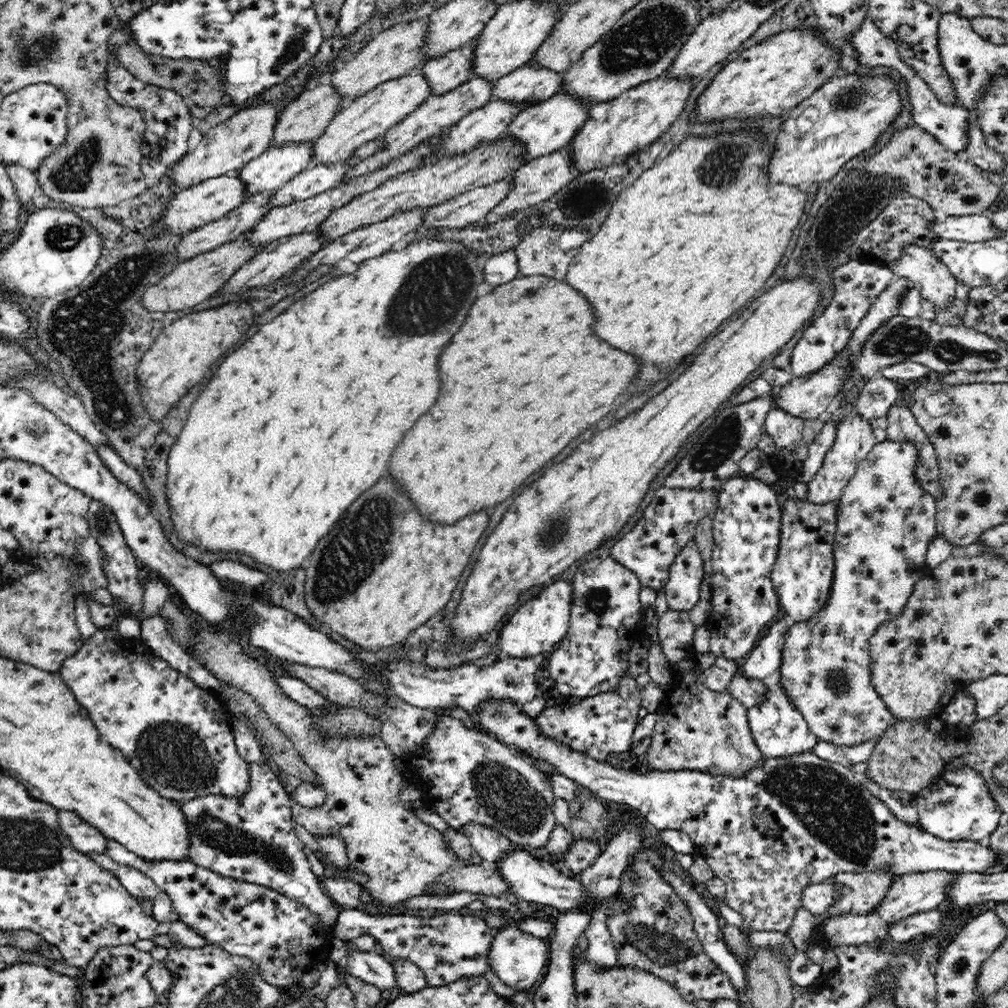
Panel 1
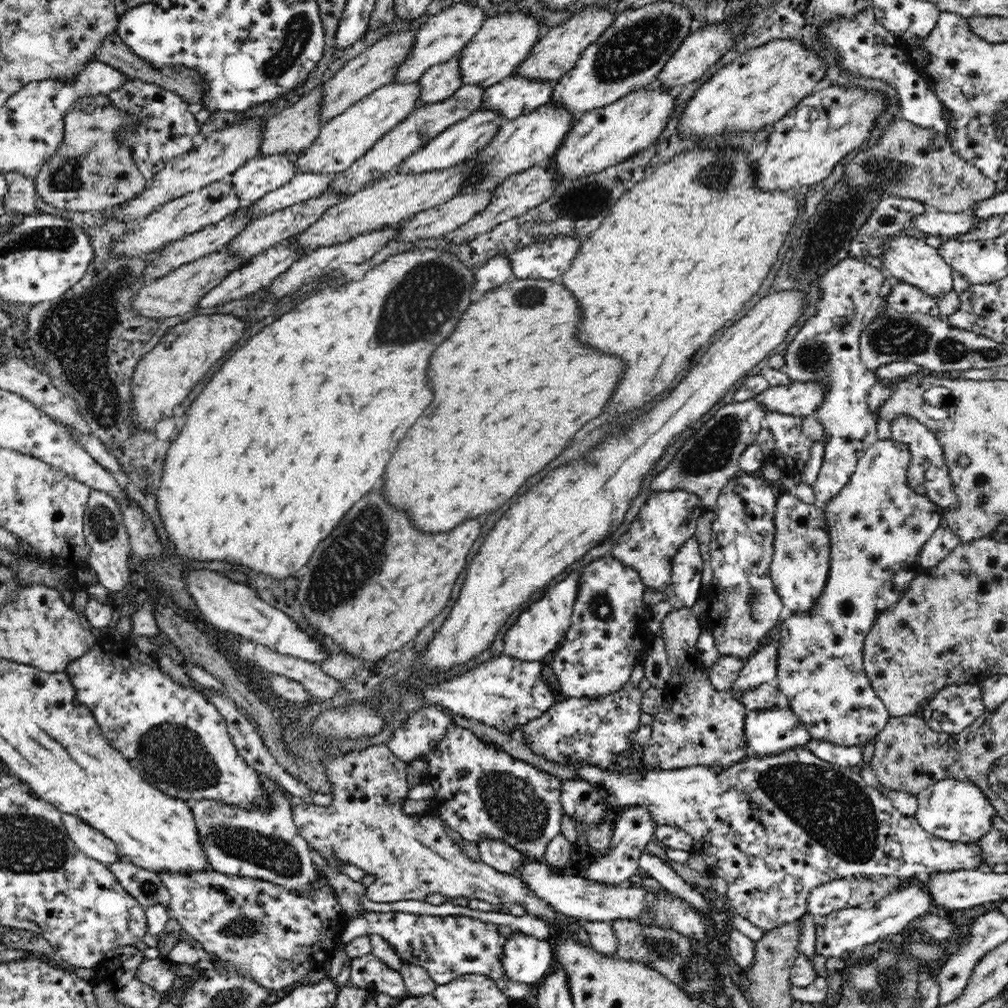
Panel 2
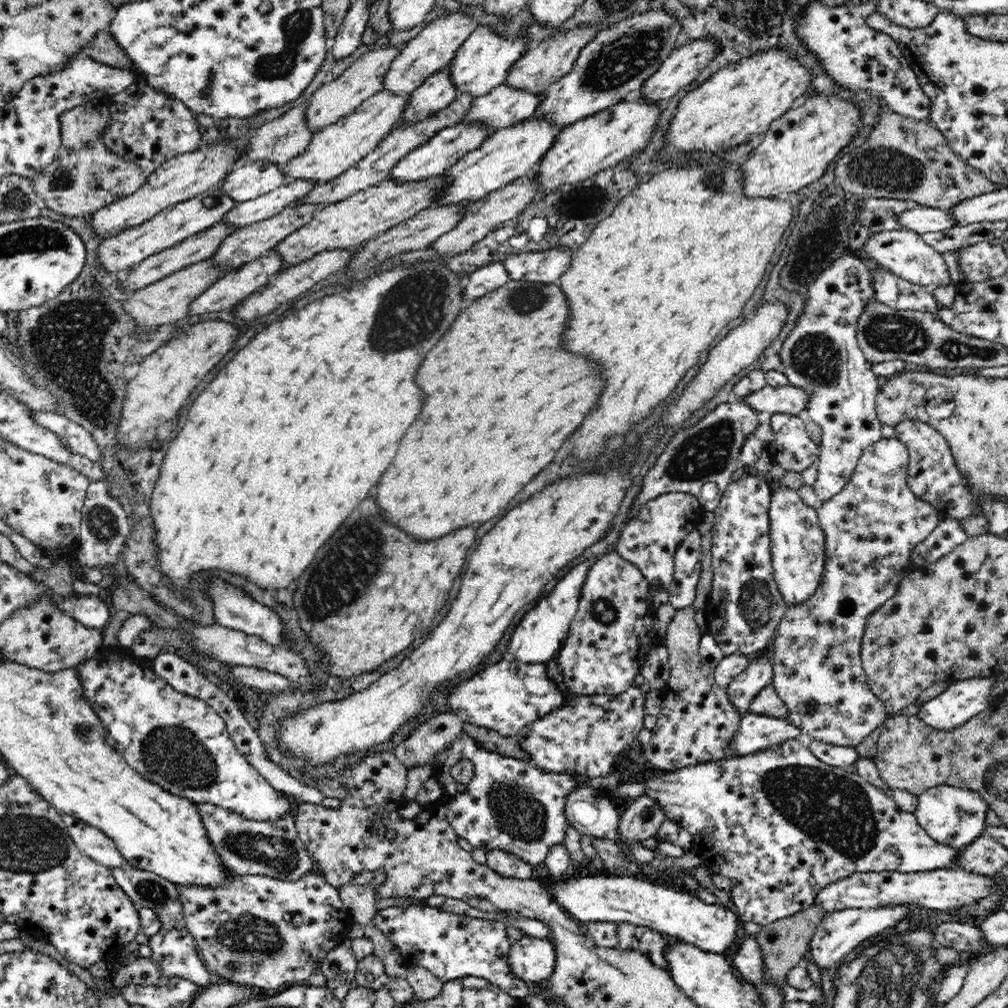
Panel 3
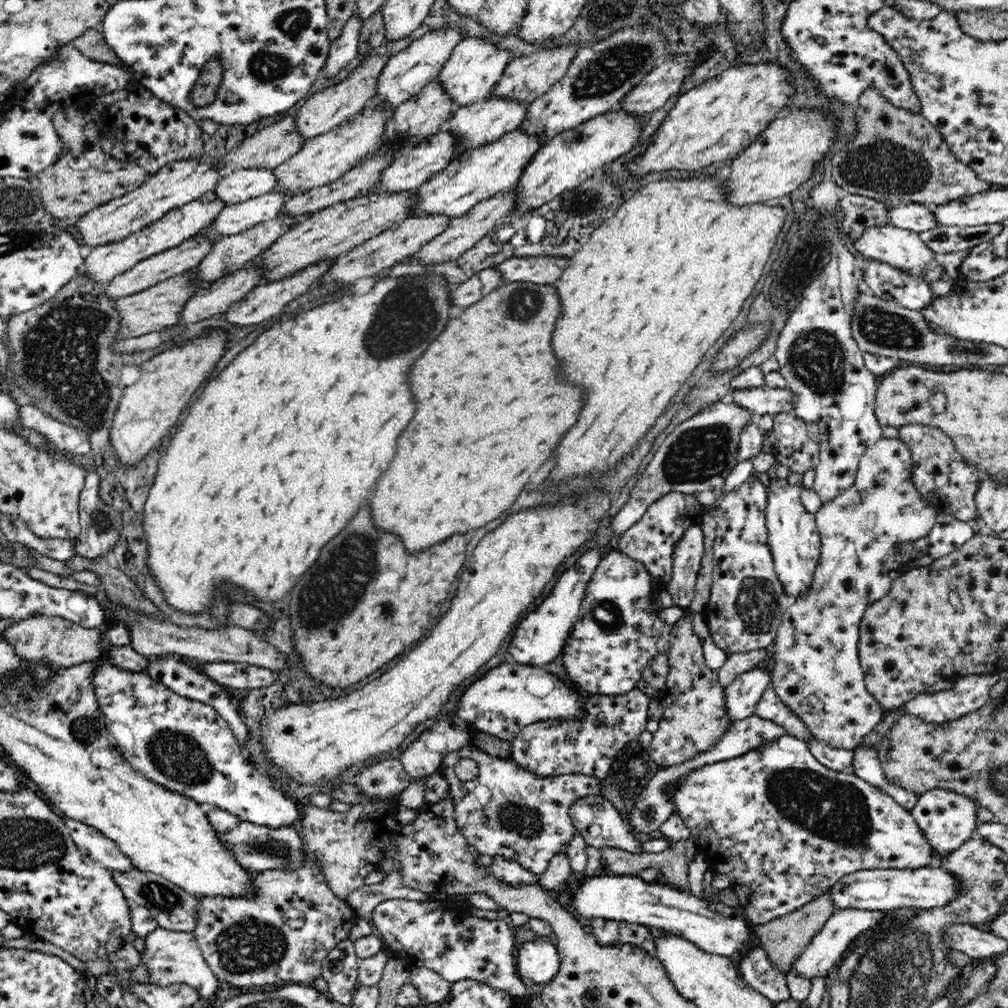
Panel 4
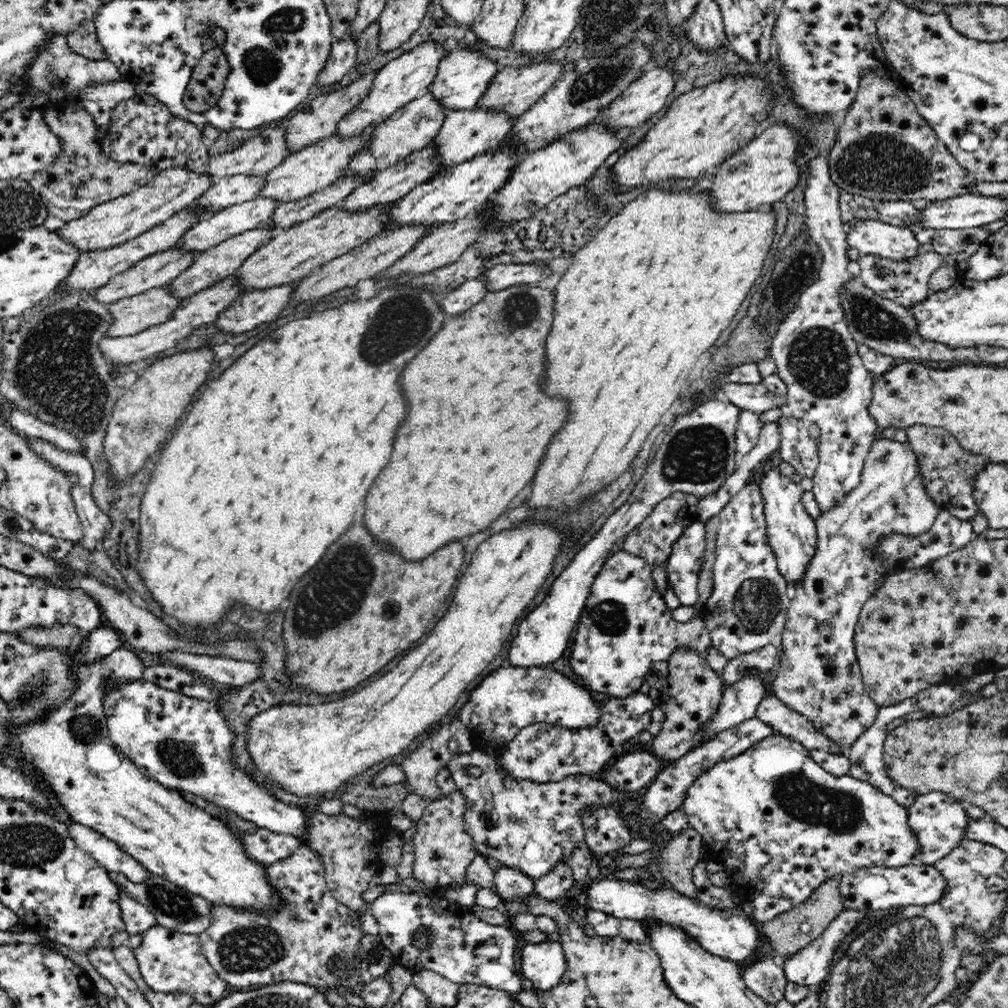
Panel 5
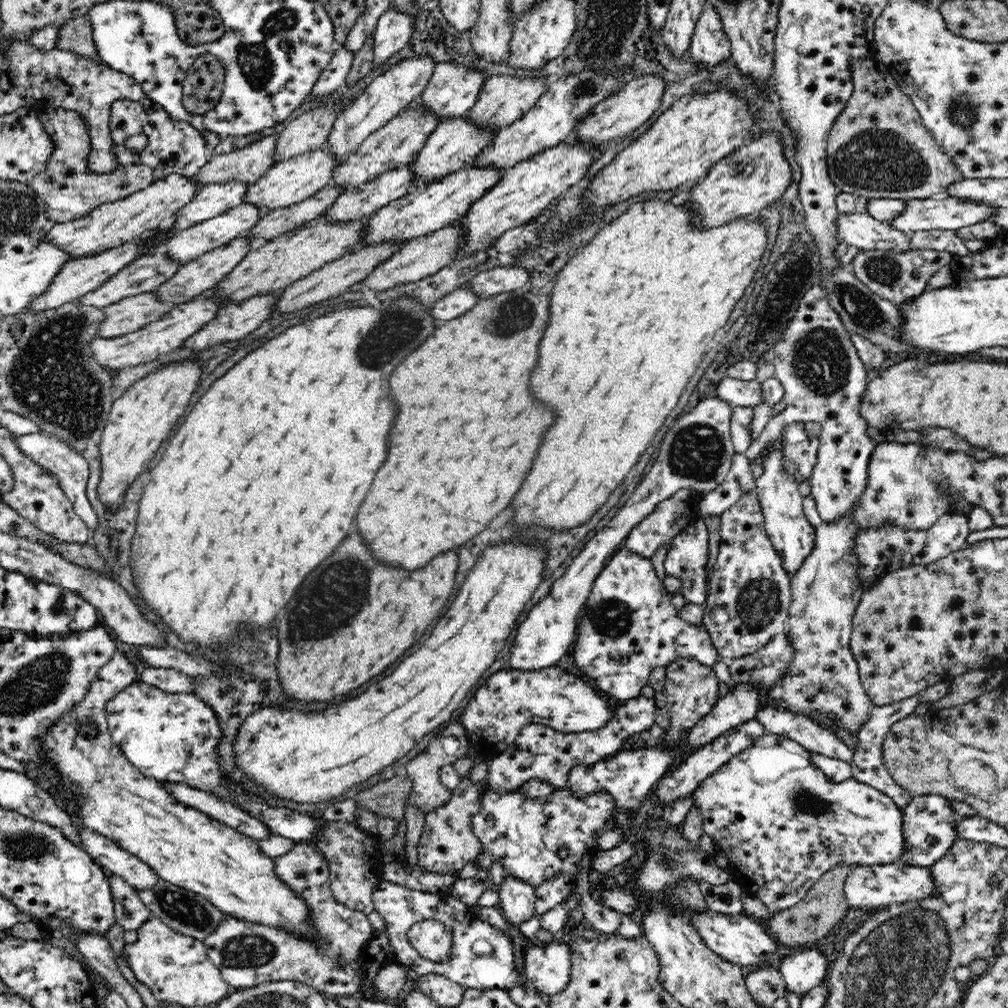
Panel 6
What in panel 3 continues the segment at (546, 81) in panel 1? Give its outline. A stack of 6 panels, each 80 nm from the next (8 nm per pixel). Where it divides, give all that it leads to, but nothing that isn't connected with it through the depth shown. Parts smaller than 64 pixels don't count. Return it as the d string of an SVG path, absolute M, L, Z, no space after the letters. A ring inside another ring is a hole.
M504 82L476 98L473 108L465 114L462 121L484 121L490 134L493 134L503 127L514 126L523 119L531 118L545 98L544 91L536 93Z

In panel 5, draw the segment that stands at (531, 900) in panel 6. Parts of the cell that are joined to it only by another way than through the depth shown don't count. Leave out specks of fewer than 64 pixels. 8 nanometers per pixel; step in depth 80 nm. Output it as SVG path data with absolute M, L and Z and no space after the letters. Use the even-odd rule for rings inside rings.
M501 864L500 868L494 870L494 883L497 887L500 900L506 899L503 911L508 914L510 919L516 914L526 914L527 910L521 900L531 891L535 891L534 879L526 876L523 872L515 868L508 868Z

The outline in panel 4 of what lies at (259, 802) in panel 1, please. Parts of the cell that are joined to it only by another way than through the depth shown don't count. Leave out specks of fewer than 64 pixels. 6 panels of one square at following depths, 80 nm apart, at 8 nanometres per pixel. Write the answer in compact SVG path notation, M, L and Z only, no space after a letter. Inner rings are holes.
M212 807L206 813L210 825L214 827L214 832L218 835L218 840L222 845L226 845L226 850L234 861L246 872L261 873L270 869L286 869L286 872L296 872L305 864L306 849L302 837L296 826L258 826L252 822L246 822L230 814L229 811L220 807Z

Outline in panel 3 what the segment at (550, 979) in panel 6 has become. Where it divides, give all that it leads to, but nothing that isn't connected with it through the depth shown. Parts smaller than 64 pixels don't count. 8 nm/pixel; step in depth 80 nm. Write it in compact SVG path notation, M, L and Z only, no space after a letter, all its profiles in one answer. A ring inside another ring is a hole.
M525 935L514 941L507 951L507 966L524 982L540 982L550 978L556 966L556 951L550 939Z

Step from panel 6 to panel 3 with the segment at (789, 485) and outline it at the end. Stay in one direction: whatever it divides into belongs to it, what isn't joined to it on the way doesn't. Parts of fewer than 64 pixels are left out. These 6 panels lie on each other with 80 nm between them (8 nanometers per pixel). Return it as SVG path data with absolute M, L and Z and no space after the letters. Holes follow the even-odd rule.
M806 484L797 490L780 485L773 491L769 506L772 573L788 606L804 604L813 597L825 572L826 534L812 507L818 499L814 487Z

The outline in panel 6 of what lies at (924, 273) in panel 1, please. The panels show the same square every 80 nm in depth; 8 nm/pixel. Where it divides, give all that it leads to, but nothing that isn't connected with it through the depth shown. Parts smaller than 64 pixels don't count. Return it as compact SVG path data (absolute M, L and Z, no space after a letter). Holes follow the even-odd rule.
M840 213L837 218L837 235L840 240L860 250L907 251L910 235L900 232L888 222L880 222L869 213Z

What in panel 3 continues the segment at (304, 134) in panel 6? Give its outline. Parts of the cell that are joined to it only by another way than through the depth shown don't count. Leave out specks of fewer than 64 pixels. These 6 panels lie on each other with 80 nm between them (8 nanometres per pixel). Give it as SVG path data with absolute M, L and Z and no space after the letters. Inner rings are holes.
M400 43L399 47L385 45L378 50L366 51L356 57L355 62L347 67L338 79L328 82L316 90L307 104L307 108L309 108L308 123L310 123L312 131L318 132L323 127L338 122L343 115L350 114L360 103L364 103L372 95L382 90L393 62L397 60L398 56L401 56L401 52L405 48L406 43Z

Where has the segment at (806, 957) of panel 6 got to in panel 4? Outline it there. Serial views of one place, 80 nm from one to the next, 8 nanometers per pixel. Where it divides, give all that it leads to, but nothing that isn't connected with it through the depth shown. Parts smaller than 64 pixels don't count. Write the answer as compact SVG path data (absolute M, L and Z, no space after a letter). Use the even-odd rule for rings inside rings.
M838 909L834 914L827 918L826 924L822 926L822 930L811 938L808 946L802 951L798 960L794 961L791 971L799 974L808 980L816 978L816 976L826 977L827 972L834 968L834 964L846 954L846 948L850 946L852 940L856 940L856 936L860 936L860 932L866 932L868 928L874 928L880 920L884 918L882 912L872 912L872 910L860 909Z

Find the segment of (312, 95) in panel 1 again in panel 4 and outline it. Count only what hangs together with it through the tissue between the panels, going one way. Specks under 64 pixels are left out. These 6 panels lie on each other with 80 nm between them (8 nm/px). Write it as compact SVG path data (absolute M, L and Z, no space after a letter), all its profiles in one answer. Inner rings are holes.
M292 114L284 116L282 120L274 122L270 126L264 126L262 130L244 139L240 147L228 152L218 160L218 166L222 166L222 169L226 169L228 172L241 170L244 167L264 167L266 170L272 171L300 151L305 140L306 138L302 138L301 134L297 132L296 117Z

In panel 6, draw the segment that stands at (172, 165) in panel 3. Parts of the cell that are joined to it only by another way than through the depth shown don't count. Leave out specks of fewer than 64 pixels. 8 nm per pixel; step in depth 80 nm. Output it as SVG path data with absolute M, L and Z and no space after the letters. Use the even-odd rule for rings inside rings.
M170 174L164 179L155 180L146 188L130 194L128 198L106 202L90 211L84 218L78 218L56 225L46 232L50 242L57 243L72 259L94 255L104 250L122 246L125 242L142 235L146 231L158 229L164 218L176 216L179 210L192 200L200 184L195 178L180 174Z

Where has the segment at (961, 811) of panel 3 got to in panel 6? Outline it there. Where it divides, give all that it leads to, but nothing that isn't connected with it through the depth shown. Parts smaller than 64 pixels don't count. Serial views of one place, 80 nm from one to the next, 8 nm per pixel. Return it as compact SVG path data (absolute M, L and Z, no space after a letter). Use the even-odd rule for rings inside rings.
M922 795L913 797L903 812L902 834L905 835L905 854L900 862L908 866L931 867L944 857L953 842L958 840L956 813L950 807L950 800L941 795Z

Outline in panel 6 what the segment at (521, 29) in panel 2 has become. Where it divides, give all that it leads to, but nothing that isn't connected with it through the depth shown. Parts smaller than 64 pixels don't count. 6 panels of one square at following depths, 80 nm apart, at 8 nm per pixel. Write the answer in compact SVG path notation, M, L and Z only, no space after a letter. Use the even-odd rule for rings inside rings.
M456 62L439 63L434 68L434 74L428 81L425 91L419 97L419 102L426 111L434 111L440 122L446 118L458 118L465 115L476 104L480 96L481 88L485 84L486 77L476 68L460 65Z

